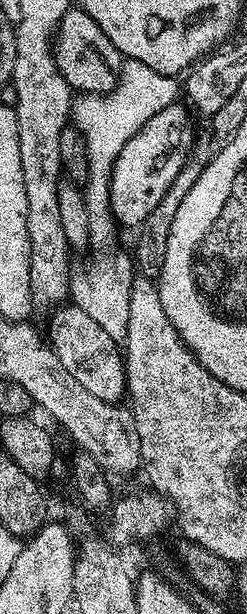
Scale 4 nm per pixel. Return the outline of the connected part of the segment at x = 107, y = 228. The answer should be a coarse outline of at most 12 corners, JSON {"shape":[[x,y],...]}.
{"shape":[[124,61],[108,94],[80,93],[70,121],[89,156],[87,244],[107,254],[121,148],[176,105],[181,86]]}

